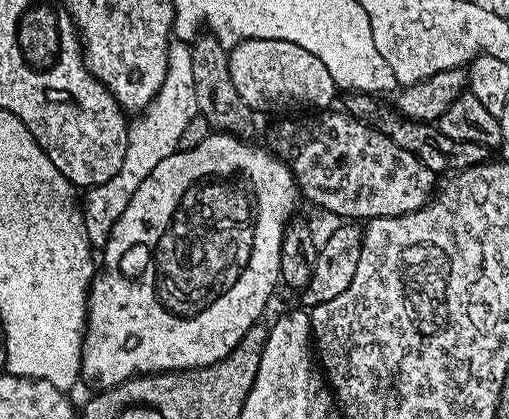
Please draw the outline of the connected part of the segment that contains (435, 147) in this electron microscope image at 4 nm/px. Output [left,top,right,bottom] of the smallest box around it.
[345,93,488,173]

